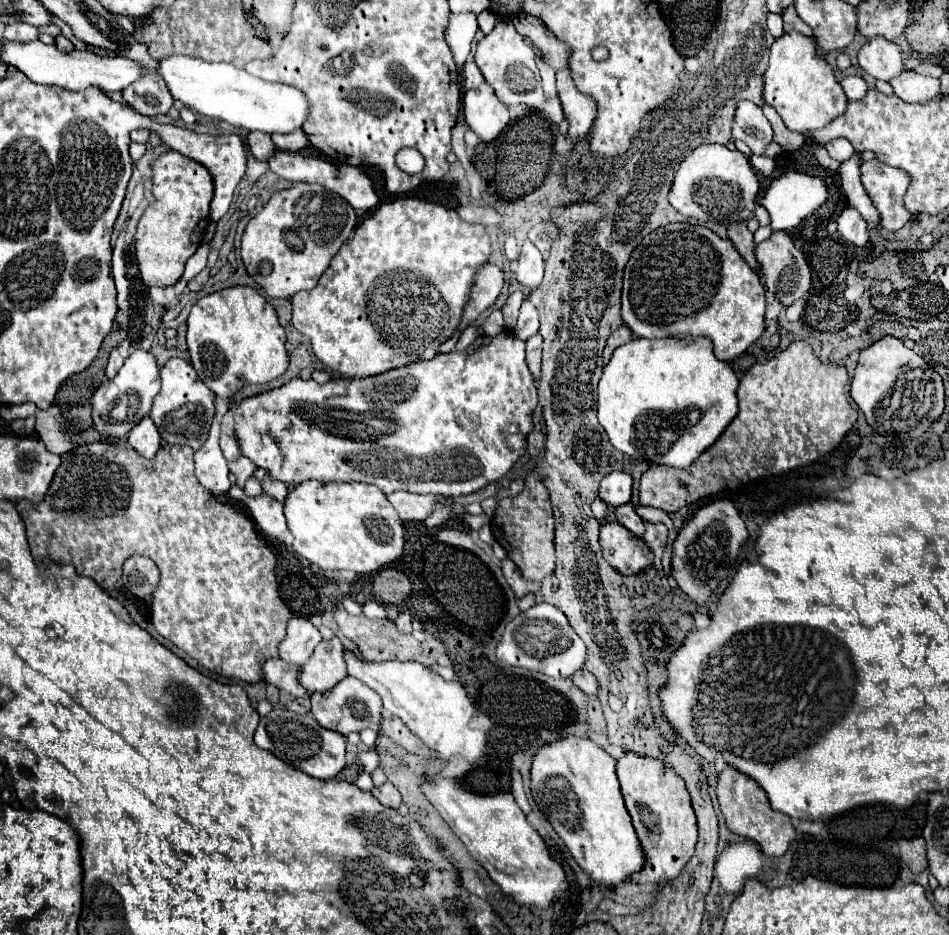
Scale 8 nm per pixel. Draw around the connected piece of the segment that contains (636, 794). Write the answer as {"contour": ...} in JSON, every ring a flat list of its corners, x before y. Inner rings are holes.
{"contour":[[625,752,617,760,617,778,647,858,645,868,633,876,633,882,645,884,673,880,693,856,697,842,697,818,685,788,685,780,681,780,681,776,677,776,675,770,665,766,661,760,641,756,637,752]]}

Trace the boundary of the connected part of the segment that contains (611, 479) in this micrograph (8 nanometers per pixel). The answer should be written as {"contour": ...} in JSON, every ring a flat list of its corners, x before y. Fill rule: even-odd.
{"contour":[[611,472,599,486,599,498,615,508,631,500,631,490,633,490,631,474]]}

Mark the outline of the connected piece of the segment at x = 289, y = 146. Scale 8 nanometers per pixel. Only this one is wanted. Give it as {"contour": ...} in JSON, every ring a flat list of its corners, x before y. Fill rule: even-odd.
{"contour":[[293,130,291,134,273,134,271,138,279,150,287,152,297,152,307,146,307,136,303,130]]}

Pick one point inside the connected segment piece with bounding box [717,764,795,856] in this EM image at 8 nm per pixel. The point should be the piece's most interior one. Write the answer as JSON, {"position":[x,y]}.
{"position":[744,804]}

